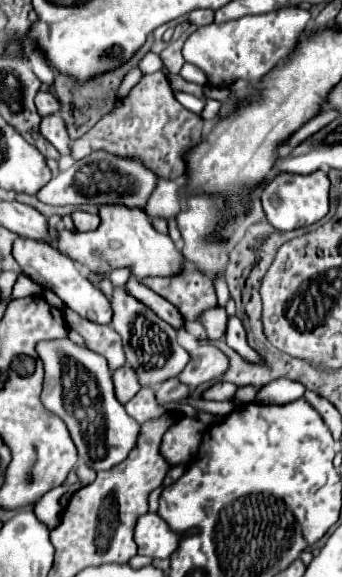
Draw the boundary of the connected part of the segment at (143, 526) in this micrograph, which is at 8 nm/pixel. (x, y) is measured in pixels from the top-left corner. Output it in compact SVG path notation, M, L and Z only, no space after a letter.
M146 513L136 523L136 545L140 555L166 559L174 553L178 543L184 539L184 533L176 533L158 513Z

